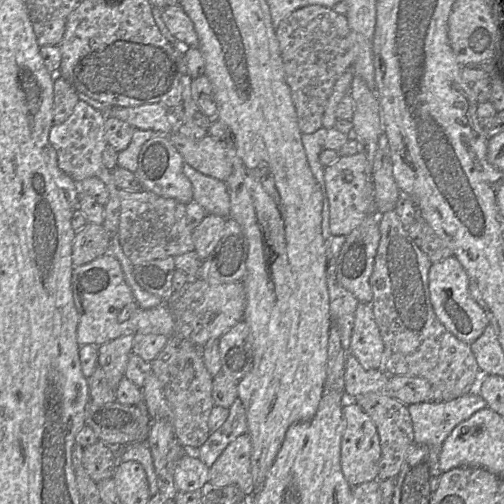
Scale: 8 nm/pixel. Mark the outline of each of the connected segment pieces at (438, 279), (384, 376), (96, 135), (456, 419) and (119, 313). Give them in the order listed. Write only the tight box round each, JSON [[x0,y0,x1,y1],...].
[[428,257,488,345],[344,354,389,403],[49,101,120,244],[406,387,487,451],[71,253,175,345]]

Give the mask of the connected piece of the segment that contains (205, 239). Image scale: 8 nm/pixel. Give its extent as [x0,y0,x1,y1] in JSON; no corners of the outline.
[192,214,226,260]

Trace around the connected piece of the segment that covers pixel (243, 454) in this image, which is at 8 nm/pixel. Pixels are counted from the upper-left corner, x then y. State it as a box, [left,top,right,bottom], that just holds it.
[208,433,255,497]

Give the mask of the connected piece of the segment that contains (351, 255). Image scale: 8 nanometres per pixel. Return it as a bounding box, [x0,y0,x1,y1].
[336,210,380,305]

